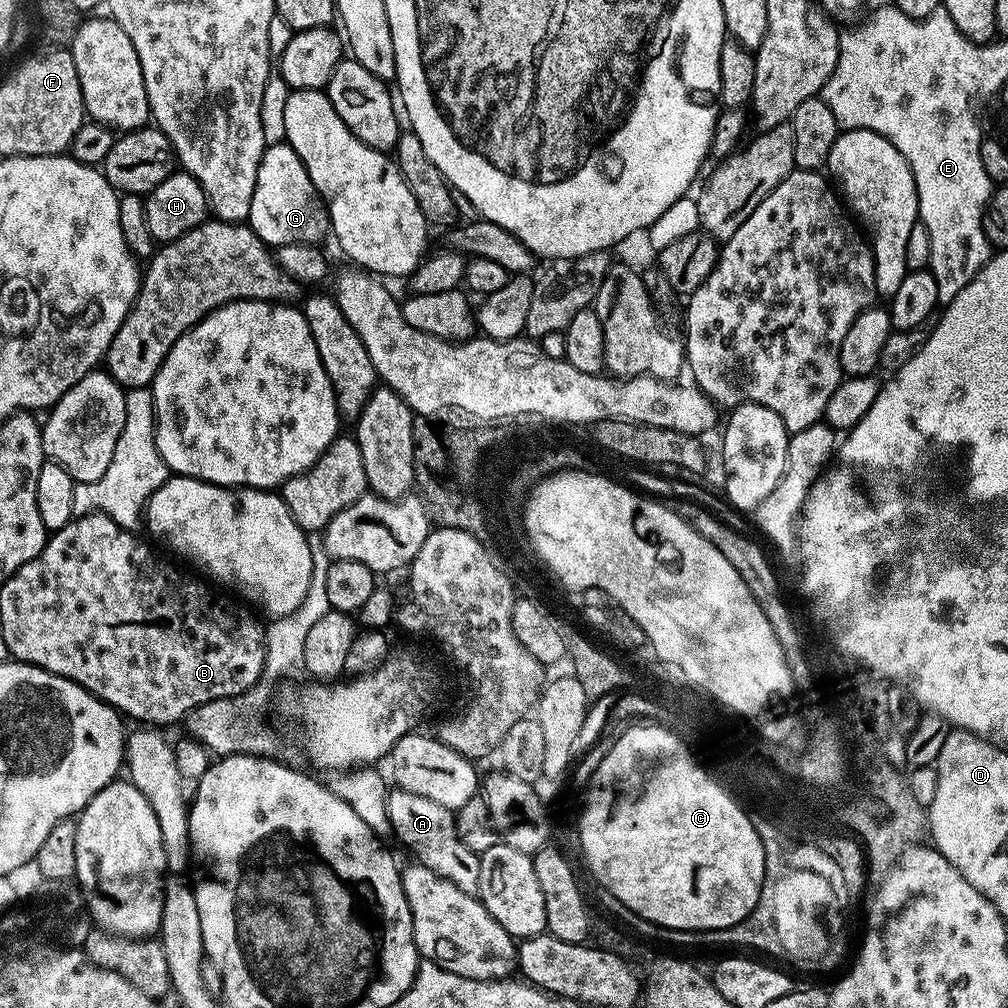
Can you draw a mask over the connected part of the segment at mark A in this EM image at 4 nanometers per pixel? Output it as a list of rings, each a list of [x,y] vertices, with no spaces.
[[[393,787],[386,796],[386,810],[394,836],[416,855],[413,857],[419,863],[434,870],[434,874],[454,882],[458,890],[479,893],[480,857],[474,850],[470,850],[470,846],[466,846],[466,842],[458,839],[453,809],[438,806],[438,802],[430,802],[430,798],[422,798],[418,794]]]

